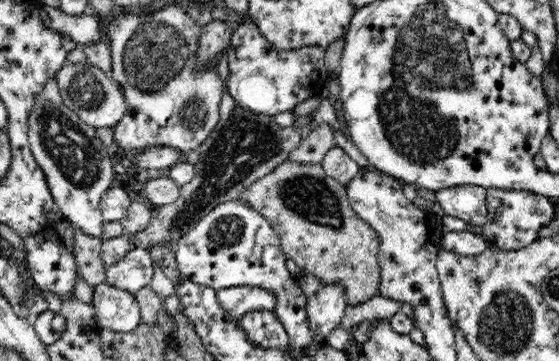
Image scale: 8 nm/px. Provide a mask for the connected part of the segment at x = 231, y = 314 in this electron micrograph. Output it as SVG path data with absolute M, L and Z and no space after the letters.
M237 286L216 291L221 310L230 319L240 322L245 313L255 310L273 310L277 296L271 290L253 286Z

